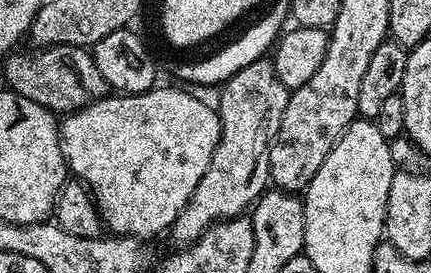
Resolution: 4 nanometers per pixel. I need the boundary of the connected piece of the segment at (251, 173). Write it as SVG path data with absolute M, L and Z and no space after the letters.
M269 58L252 61L229 80L221 84L222 96L216 102L218 119L222 122L220 141L212 161L200 177L200 185L168 228L168 236L175 248L189 247L214 223L241 216L270 183L270 145L280 129L284 109L290 100L291 88L276 77L276 69Z

